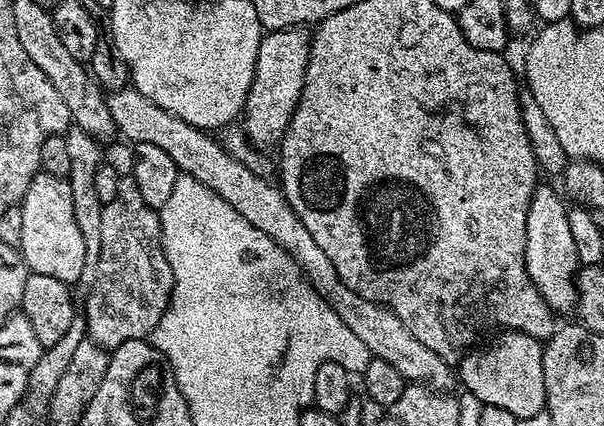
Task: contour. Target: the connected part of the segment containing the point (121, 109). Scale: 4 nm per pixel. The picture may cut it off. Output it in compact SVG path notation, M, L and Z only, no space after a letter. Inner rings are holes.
M135 88L113 90L107 95L107 99L110 116L114 116L121 139L129 138L129 143L132 144L141 142L163 148L169 154L170 160L174 160L181 174L189 174L194 180L222 196L222 200L226 200L226 204L235 208L243 218L250 220L254 228L266 232L266 236L273 238L283 250L292 255L292 259L298 263L301 270L310 275L311 281L322 297L334 308L334 312L338 312L338 316L342 316L342 324L346 324L346 328L350 328L350 332L354 332L354 336L358 336L362 344L366 344L366 348L370 348L373 358L380 358L386 364L390 364L404 377L405 383L428 386L441 392L453 389L451 387L452 378L454 382L453 367L446 360L442 360L438 352L426 348L422 340L417 340L414 332L410 332L410 328L406 328L406 324L402 324L402 320L398 320L394 312L390 312L379 302L371 302L358 296L350 288L346 288L346 284L342 284L334 264L330 264L326 252L322 252L322 248L314 244L314 236L306 232L306 224L302 224L300 217L290 208L279 185L271 186L266 179L259 178L238 159L231 158L212 139L215 137L209 131L199 130L194 124L186 124L186 120L178 120L178 116L166 112L166 108L158 108L154 100L142 96L142 92Z

